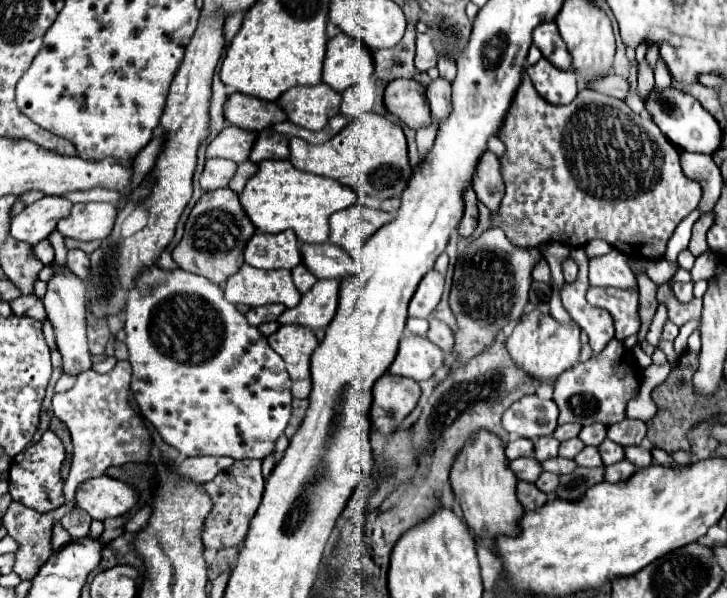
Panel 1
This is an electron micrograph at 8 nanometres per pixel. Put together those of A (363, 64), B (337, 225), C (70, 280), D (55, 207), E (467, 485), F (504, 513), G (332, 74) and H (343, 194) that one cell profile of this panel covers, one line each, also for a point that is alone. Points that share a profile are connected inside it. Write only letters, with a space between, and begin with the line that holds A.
A G
B
C
D
E F
H

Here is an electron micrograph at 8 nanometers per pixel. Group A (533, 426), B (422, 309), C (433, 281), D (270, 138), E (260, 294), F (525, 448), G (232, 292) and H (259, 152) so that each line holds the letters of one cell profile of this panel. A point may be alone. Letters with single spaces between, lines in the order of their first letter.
A
B C
D H
E G
F

